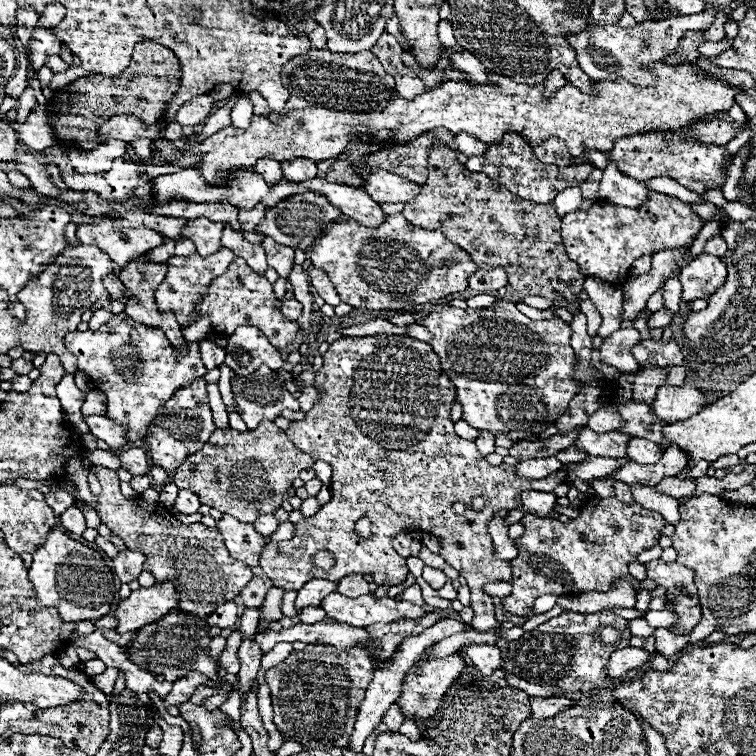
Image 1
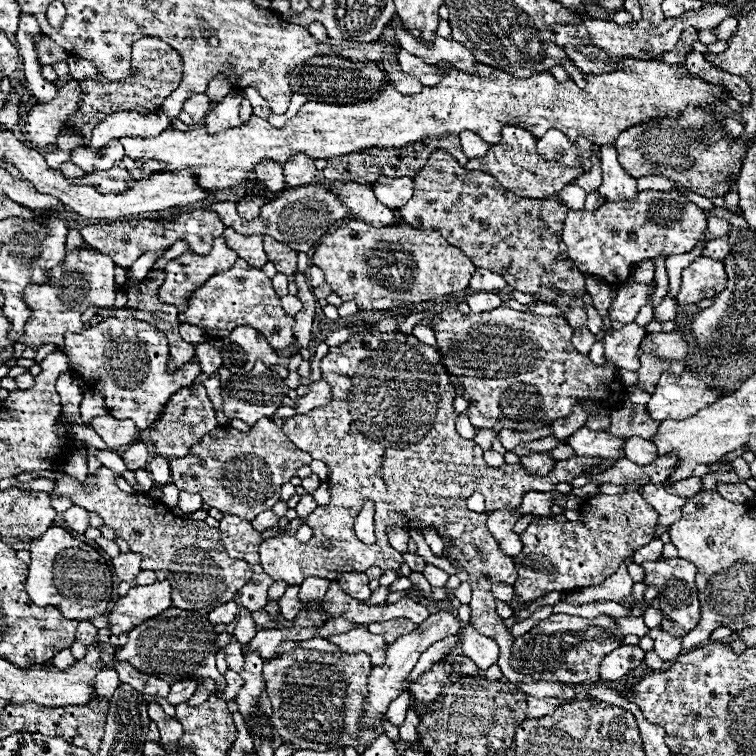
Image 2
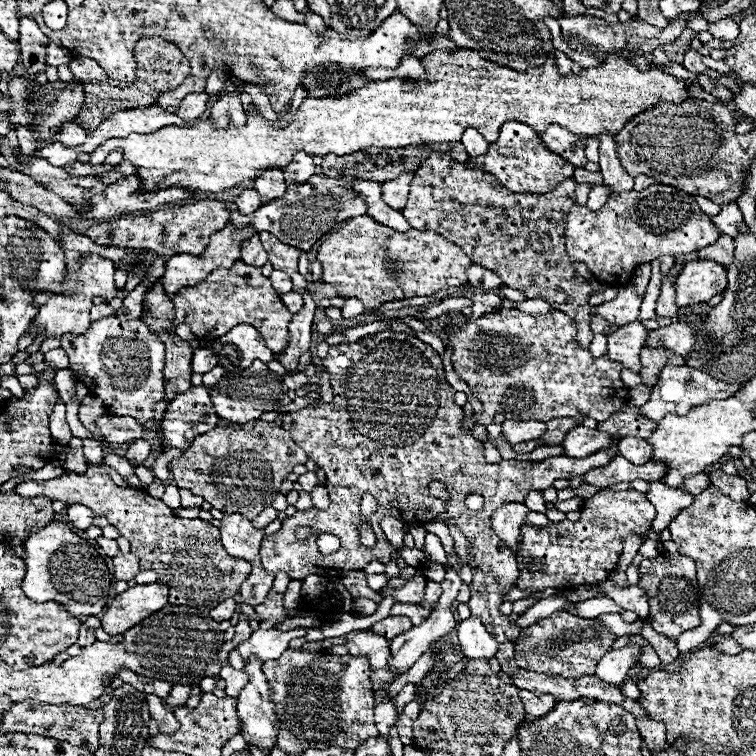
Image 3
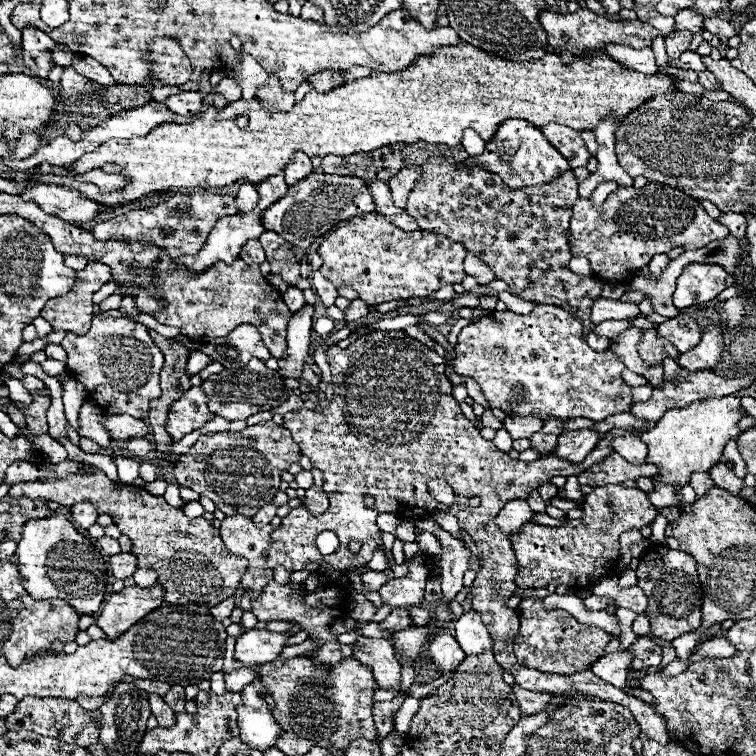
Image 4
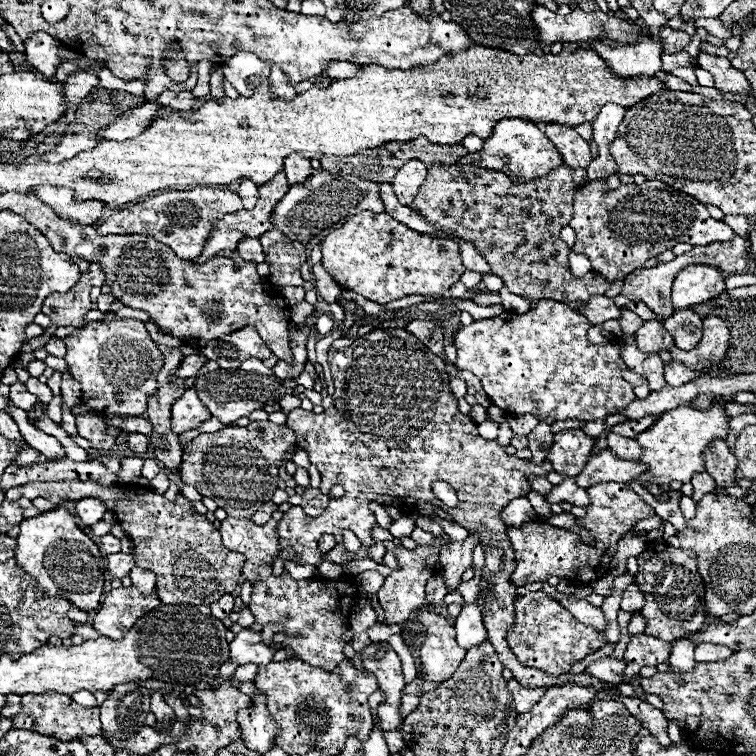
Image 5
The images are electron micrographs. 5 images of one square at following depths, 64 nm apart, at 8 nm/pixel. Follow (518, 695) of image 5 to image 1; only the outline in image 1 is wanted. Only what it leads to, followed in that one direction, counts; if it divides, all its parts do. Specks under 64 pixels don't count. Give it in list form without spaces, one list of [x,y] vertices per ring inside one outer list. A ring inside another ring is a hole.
[[[550,696],[550,698],[530,698],[532,716],[534,718],[554,718],[566,708],[574,706],[574,700],[566,696]]]

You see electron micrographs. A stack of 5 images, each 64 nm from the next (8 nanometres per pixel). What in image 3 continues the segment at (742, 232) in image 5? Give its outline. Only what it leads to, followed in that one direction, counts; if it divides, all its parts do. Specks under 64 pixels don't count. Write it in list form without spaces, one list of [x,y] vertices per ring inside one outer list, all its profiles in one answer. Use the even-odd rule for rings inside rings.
[[[734,200],[728,202],[726,206],[722,206],[722,212],[712,218],[714,226],[718,226],[718,230],[720,230],[722,234],[728,234],[728,236],[736,236],[736,234],[738,234],[736,224],[738,224],[740,220],[742,220],[742,212],[738,210],[738,206],[736,206]]]

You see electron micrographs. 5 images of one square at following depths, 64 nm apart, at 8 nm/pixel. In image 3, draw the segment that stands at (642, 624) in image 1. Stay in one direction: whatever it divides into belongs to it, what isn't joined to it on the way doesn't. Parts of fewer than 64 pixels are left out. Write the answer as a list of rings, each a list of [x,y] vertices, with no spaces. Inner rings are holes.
[[[602,614],[600,620],[616,636],[630,636],[642,632],[642,618],[638,618],[636,622],[624,622],[618,614]]]

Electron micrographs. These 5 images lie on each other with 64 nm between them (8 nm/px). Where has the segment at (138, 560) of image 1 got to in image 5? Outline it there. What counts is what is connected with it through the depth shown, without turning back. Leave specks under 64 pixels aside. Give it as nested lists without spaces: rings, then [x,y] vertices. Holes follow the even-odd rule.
[[[124,552],[110,554],[108,556],[108,566],[110,566],[110,574],[120,580],[120,578],[128,576],[130,570],[134,568],[134,556],[132,554],[124,554]]]

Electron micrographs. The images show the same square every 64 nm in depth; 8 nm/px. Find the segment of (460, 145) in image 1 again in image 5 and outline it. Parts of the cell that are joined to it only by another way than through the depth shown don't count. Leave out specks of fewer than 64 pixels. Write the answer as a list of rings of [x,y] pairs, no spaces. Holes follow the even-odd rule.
[[[466,134],[466,138],[462,140],[462,146],[464,146],[470,154],[480,152],[480,150],[482,150],[482,144],[484,144],[484,140],[482,140],[482,138],[478,138],[476,134]]]

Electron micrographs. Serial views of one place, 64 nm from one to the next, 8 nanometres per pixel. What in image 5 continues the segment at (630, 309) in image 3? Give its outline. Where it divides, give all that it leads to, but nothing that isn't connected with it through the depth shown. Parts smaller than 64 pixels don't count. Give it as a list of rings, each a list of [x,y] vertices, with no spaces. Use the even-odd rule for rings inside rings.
[[[594,296],[590,298],[590,302],[582,308],[582,314],[588,318],[588,322],[594,324],[602,324],[606,320],[618,320],[622,316],[622,308],[614,304],[612,298],[606,296]]]

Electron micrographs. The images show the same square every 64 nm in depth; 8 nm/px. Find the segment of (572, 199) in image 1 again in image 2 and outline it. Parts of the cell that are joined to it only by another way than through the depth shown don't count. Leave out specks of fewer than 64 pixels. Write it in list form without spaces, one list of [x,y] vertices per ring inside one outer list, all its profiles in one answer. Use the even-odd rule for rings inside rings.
[[[572,184],[570,188],[572,188],[572,192],[568,192],[568,186],[566,186],[566,188],[558,194],[560,202],[562,202],[566,208],[570,206],[570,210],[582,210],[582,208],[584,208],[584,198],[586,198],[584,190],[582,190],[580,186],[576,186],[576,184]]]

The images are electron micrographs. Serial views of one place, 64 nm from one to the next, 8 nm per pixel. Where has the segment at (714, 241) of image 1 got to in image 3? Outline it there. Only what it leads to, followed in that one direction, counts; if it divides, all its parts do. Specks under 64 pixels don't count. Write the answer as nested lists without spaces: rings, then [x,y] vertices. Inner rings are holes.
[[[720,236],[714,244],[698,250],[698,258],[710,258],[722,266],[728,266],[730,264],[730,258],[732,258],[732,242],[730,242],[730,236]]]

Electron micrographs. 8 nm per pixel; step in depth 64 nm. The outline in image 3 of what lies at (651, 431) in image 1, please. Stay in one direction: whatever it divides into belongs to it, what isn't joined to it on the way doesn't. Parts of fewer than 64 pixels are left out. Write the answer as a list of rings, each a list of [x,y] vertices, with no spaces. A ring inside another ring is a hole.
[[[622,406],[624,410],[614,412],[614,416],[610,416],[606,422],[602,422],[598,428],[602,432],[608,432],[612,436],[642,436],[648,438],[650,430],[656,428],[654,420],[642,418],[642,414],[638,412],[638,406]]]

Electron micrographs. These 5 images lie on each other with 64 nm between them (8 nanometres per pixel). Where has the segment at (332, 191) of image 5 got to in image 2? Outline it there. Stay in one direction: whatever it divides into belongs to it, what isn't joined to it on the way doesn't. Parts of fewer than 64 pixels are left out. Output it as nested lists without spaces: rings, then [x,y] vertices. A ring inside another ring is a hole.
[[[314,182],[310,186],[284,190],[274,202],[264,204],[260,216],[254,218],[252,222],[246,222],[246,220],[242,220],[236,214],[236,202],[214,202],[214,204],[208,204],[204,208],[210,210],[210,212],[216,212],[218,218],[226,226],[232,226],[236,232],[240,232],[244,236],[254,236],[254,234],[258,234],[258,236],[272,236],[274,240],[288,244],[296,252],[308,252],[318,242],[318,238],[326,234],[326,230],[334,222],[350,218],[350,214],[346,212],[344,204],[334,194],[330,194],[324,186],[320,186],[318,182]]]

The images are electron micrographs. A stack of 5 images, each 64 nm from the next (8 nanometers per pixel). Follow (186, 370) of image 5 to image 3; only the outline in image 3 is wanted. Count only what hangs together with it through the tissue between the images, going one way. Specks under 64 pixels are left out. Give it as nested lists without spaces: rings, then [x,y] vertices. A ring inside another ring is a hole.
[[[196,348],[194,358],[192,358],[192,372],[196,374],[206,374],[218,364],[218,358],[212,350],[208,348]]]

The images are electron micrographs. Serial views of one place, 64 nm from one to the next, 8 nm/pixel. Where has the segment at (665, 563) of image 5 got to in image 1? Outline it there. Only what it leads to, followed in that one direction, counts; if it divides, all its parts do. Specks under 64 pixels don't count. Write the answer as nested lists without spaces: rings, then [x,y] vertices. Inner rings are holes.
[[[648,562],[648,578],[656,580],[666,588],[666,608],[678,614],[678,624],[674,634],[690,634],[692,628],[700,622],[700,602],[694,586],[694,572],[682,564],[662,564]]]

